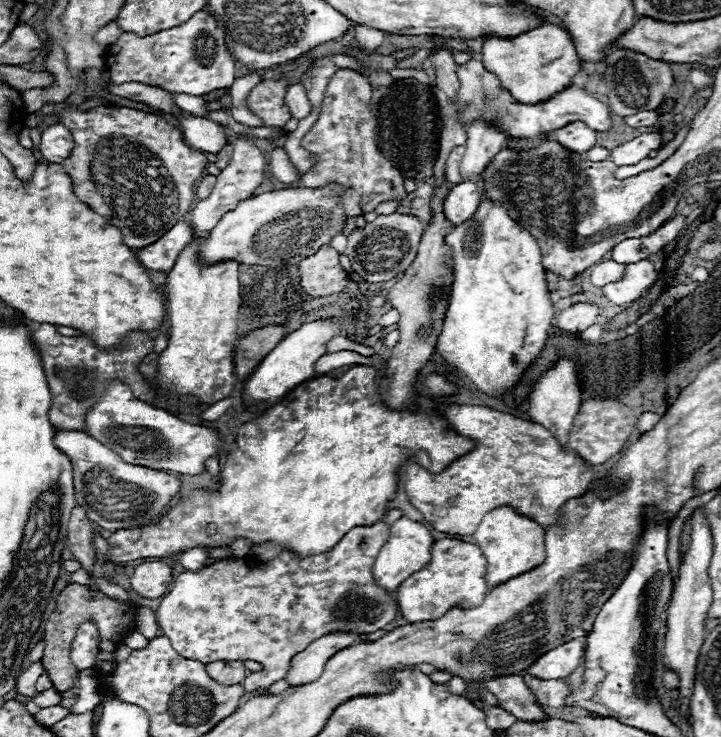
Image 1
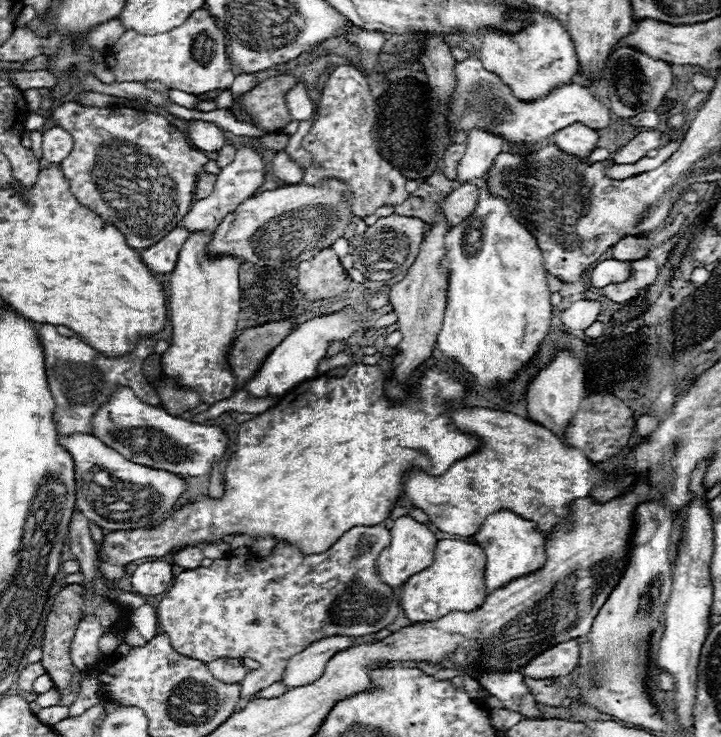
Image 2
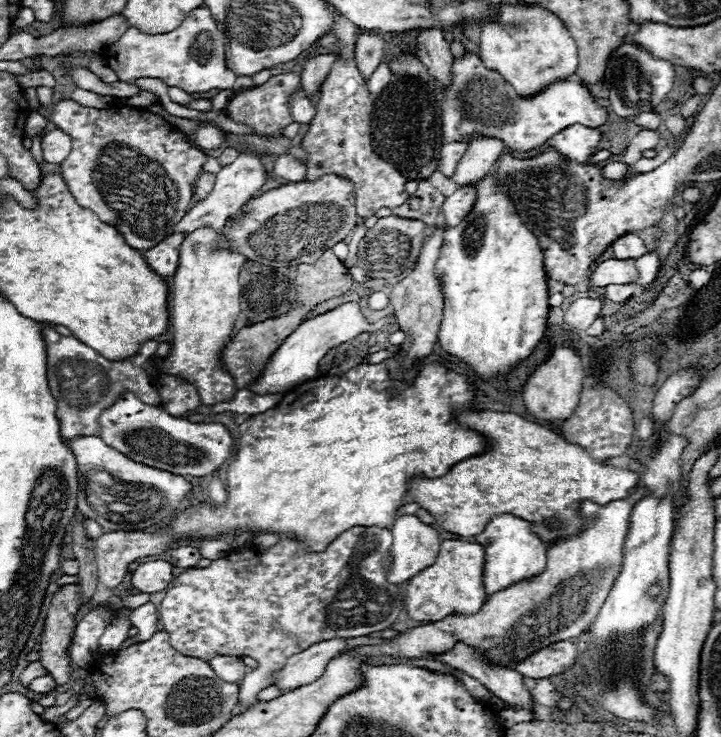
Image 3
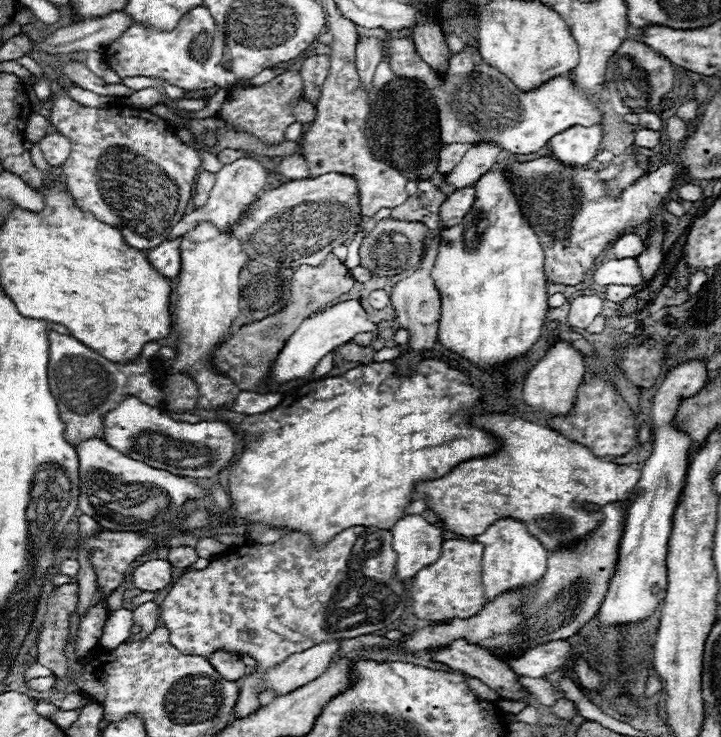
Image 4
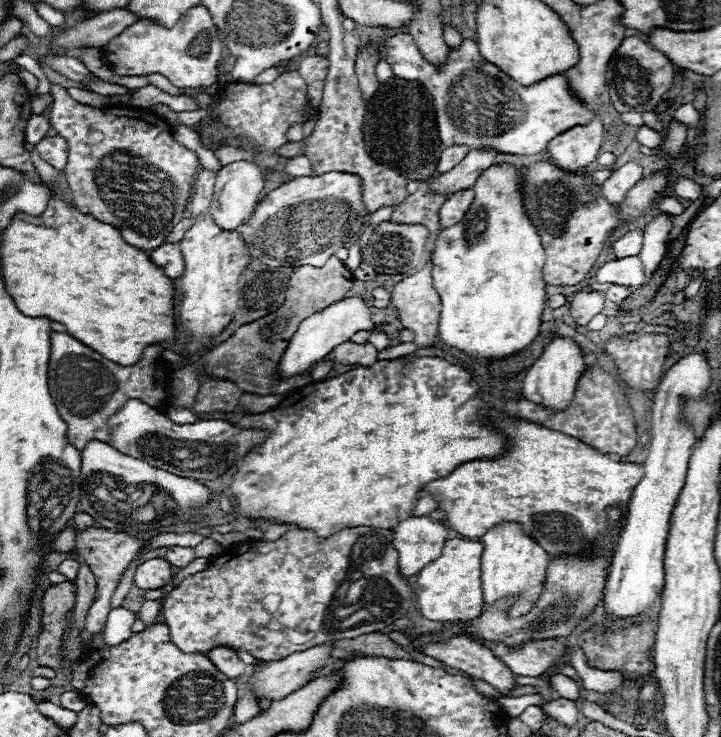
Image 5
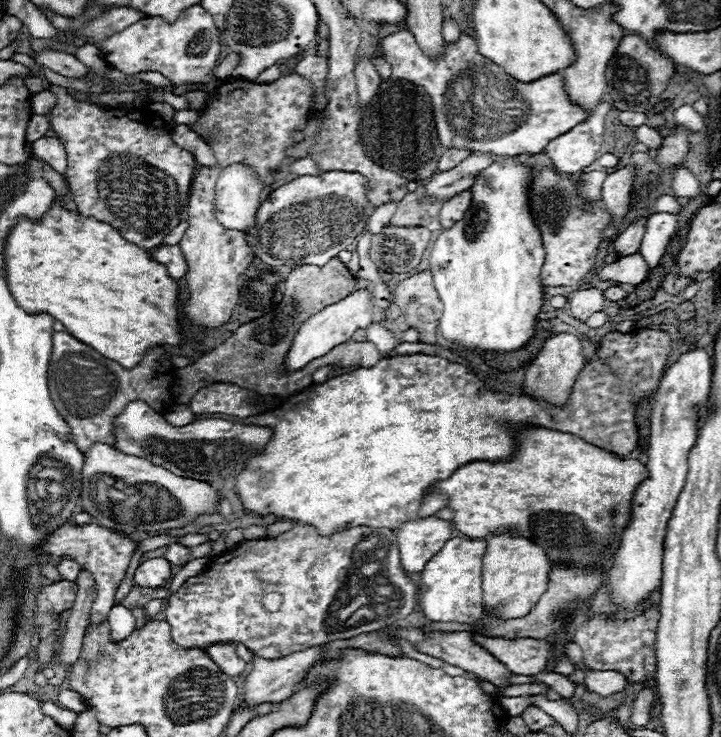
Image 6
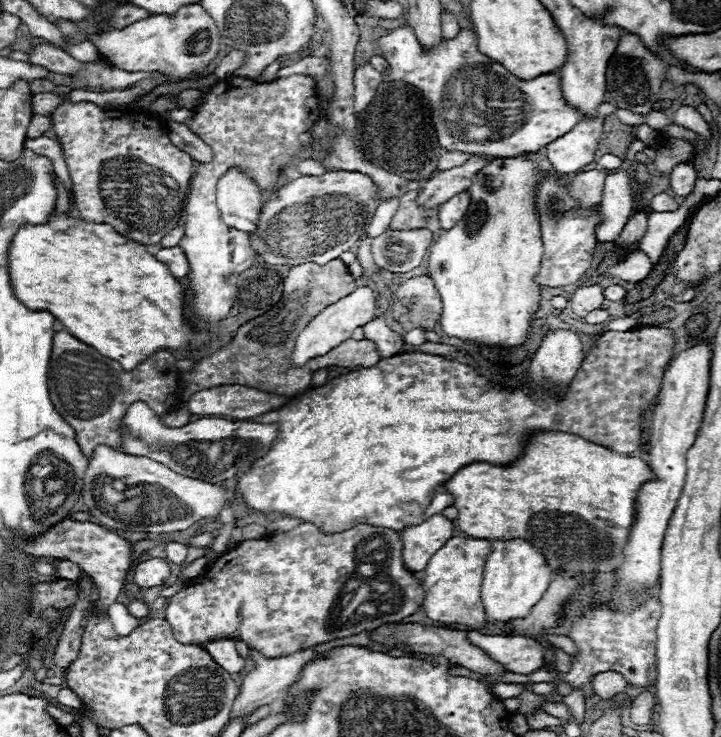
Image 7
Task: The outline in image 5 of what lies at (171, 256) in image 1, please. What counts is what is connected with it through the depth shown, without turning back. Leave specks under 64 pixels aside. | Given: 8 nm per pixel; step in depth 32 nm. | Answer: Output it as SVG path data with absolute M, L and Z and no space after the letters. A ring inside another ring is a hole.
M162 244L154 250L148 252L150 260L158 266L164 268L164 272L170 276L170 278L180 278L184 274L184 258L182 258L182 252L178 248L178 244Z

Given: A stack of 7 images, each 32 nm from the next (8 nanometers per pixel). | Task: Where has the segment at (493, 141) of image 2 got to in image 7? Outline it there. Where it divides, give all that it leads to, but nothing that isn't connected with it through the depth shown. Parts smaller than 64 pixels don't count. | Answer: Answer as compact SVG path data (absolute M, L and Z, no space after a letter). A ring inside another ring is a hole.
M488 158L468 160L466 164L458 168L450 168L444 172L436 172L430 180L422 184L422 190L416 198L416 204L422 208L434 208L446 202L446 198L452 198L454 194L460 194L462 190L468 190L472 176L488 162Z

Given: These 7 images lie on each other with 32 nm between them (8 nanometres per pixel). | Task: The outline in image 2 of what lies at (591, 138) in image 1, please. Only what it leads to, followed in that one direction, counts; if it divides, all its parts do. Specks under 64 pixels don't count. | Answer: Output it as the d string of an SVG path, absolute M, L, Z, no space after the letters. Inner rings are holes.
M576 122L574 126L566 126L566 130L558 130L558 134L552 134L548 138L548 142L556 144L562 152L582 160L596 148L598 130L592 130L592 128Z

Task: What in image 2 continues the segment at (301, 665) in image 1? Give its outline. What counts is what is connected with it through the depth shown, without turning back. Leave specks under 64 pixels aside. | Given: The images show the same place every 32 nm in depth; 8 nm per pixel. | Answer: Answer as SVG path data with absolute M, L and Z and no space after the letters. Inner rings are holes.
M322 638L310 644L306 650L302 650L300 654L294 654L288 660L280 682L286 688L296 688L318 680L324 674L326 662L340 650L346 650L350 642L352 638Z

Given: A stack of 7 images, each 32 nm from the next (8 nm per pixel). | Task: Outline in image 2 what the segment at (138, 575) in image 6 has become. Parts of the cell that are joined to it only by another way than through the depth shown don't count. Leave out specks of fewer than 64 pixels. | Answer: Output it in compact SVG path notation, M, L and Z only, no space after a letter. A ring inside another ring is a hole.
M162 560L144 562L130 576L132 588L142 596L156 596L156 594L166 592L172 580L174 580L172 566Z

